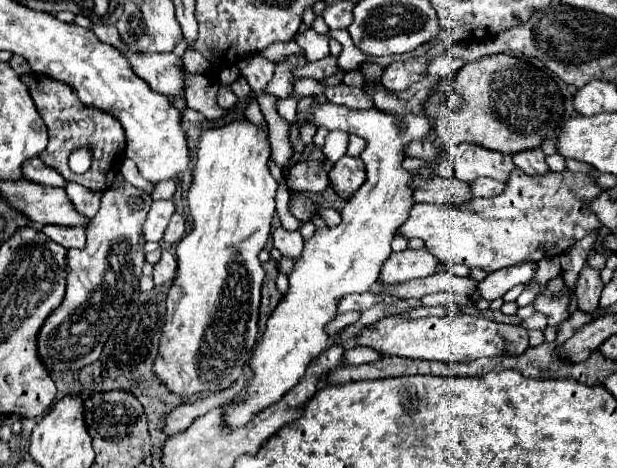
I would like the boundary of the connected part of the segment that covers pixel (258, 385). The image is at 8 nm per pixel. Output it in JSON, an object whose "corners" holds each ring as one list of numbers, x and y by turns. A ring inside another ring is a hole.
{"corners":[[313,96,299,98,299,102,297,102,297,124,303,124,303,122,309,122,315,128,345,130,347,134,357,134,357,136,365,138,367,148,361,152,361,160,365,162,365,168,367,168,367,180,347,200,345,208,341,210,341,222,337,226,333,226,333,228,317,228,315,234,305,240,301,258,299,258,299,262,295,264,295,270,289,276,289,288,287,288,285,296,281,298,281,302,271,312,271,316,267,320,265,334,257,340,255,350,247,360,247,364,251,368,251,378,247,380,243,392,237,394,231,402,227,402,223,406,223,410,225,410,223,422,225,422,227,428,245,426,249,420,253,420,253,414,259,414,267,406,279,402,283,398,283,394,287,394,303,378,303,374,305,374,307,366,313,362,313,358,317,358,329,346,331,338,325,332,325,326,331,320,335,320,339,300,343,296,347,296,347,294,367,292,371,288,371,284,377,280,383,262,391,254,391,240,393,240,393,236,397,232,397,226,401,226,401,222,405,222,405,218,409,216,409,206,413,206,413,200,409,198,411,174,401,166,401,162,405,158,405,144,411,142,411,140,423,140,433,130,433,122,425,114,425,108,421,108,421,106,417,106,413,110,413,114,409,114,405,118,399,118,399,116,389,116,389,114,377,110,377,108,355,110,355,108,333,104,329,100,319,104,319,102,315,102],[399,120,405,126,403,132,399,132]]}

